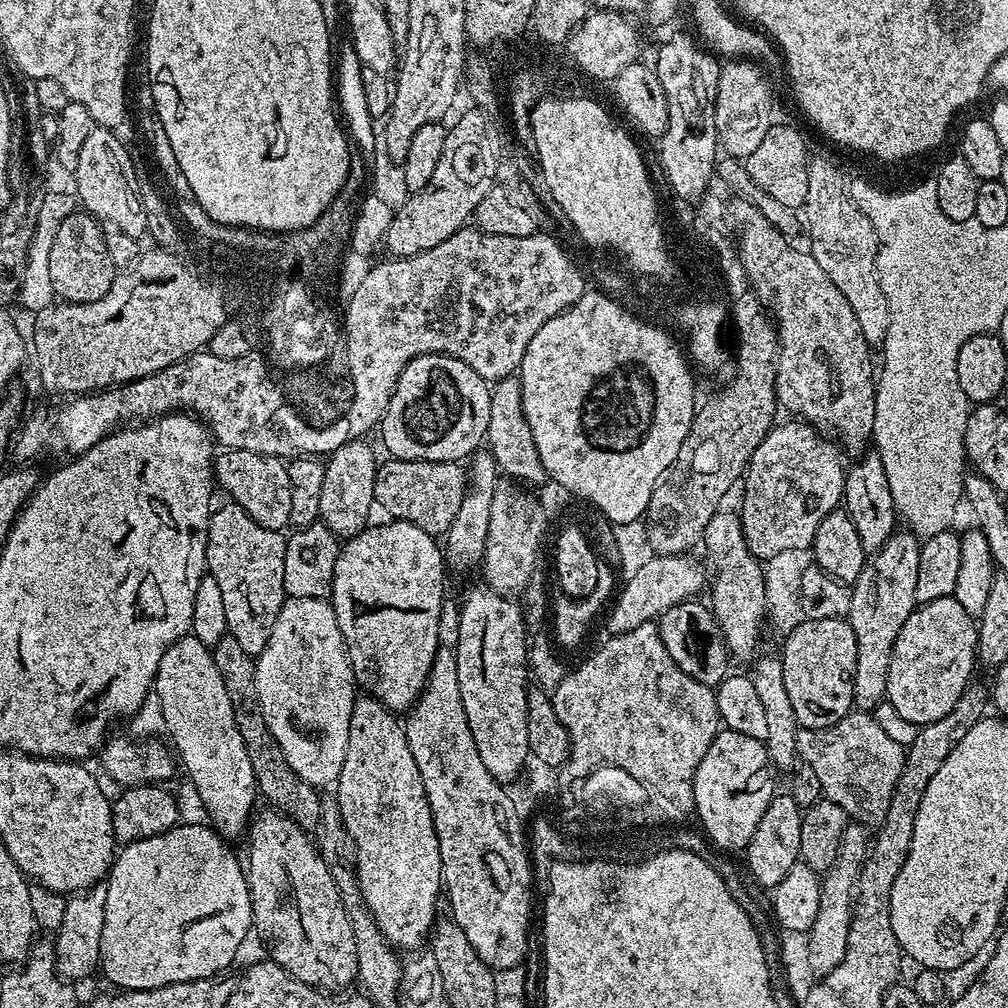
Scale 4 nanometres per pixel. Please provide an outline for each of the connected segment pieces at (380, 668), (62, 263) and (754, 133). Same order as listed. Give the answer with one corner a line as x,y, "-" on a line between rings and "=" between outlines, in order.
389,519
387,523
373,523
358,535
347,537
343,541
338,554
338,562
334,566
334,582
332,583
330,603
334,614
338,618
338,630
342,630
344,649
346,649
350,658
352,677
356,680
357,689
361,693
375,696
391,712
404,714
416,703
416,699
420,697
420,691
424,689
424,683
428,681
430,666
434,660
436,649
441,647
442,644
442,640
440,640
440,615
444,612
444,572
446,573
446,561
441,545
430,534
418,530
418,526
414,526
405,520
=
77,210
58,228
50,249
50,282
55,295
70,304
94,302
110,290
118,269
110,262
104,228
83,210
=
725,59
720,66
716,87
714,122
720,148
727,155
744,162
761,145
762,138
774,123
772,88
764,77
765,69
750,59

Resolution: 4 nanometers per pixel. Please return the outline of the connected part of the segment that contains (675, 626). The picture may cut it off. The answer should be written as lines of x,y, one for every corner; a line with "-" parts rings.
693,598
670,606
658,617
658,627
662,646
666,646
666,654
674,658
677,666
686,674
690,674
690,678
715,686
721,684
724,677
729,675
730,653
716,621
716,615
707,603
699,604
699,602
699,599

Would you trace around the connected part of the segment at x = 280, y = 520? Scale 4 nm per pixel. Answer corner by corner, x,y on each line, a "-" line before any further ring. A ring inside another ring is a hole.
224,450
214,460
214,480
224,487
229,501
242,510
254,522
267,528
284,530
291,518
291,482
287,474
287,463
281,457
254,454
250,450

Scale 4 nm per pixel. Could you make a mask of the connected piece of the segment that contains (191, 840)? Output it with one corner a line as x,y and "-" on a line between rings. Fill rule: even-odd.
180,822
157,836
125,843
117,851
106,877
99,963
105,978
117,989
141,992
221,975
235,958
240,943
253,931
245,869
224,845
225,837
204,824

